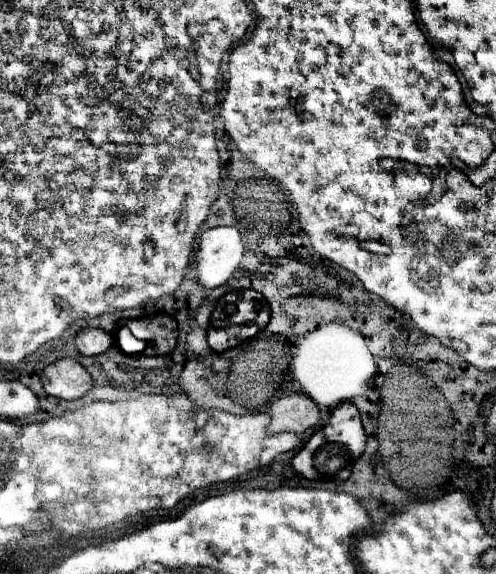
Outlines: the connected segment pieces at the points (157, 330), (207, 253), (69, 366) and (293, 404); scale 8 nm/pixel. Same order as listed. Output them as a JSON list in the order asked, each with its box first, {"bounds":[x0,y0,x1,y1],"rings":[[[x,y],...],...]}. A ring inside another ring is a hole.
[{"bounds":[120,315,178,357],"rings":[[[168,315],[128,319],[128,321],[122,321],[120,325],[126,325],[134,337],[144,339],[144,341],[152,341],[152,345],[148,345],[148,349],[144,351],[144,355],[148,355],[148,357],[168,355],[176,347],[178,327],[176,327],[174,319]],[[174,327],[176,327],[176,335],[174,335]]]},{"bounds":[196,227,244,289],"rings":[[[212,227],[212,229],[208,229],[200,237],[200,249],[196,253],[196,269],[198,269],[200,285],[204,285],[206,289],[214,289],[214,287],[224,285],[240,265],[240,259],[242,259],[240,251],[244,251],[244,247],[242,247],[238,229],[234,229],[234,227]]]},{"bounds":[40,357,94,401],"rings":[[[68,357],[48,365],[40,379],[48,395],[64,401],[74,401],[84,397],[94,383],[90,373],[82,365]]]},{"bounds":[266,393,320,435],"rings":[[[290,393],[270,407],[270,425],[266,427],[268,433],[284,433],[292,431],[296,435],[302,435],[306,429],[320,423],[320,411],[306,397],[304,393]]]}]

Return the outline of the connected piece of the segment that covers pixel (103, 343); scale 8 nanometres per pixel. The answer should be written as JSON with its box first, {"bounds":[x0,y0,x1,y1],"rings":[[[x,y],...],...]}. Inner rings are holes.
{"bounds":[76,329,114,357],"rings":[[[82,329],[76,335],[76,347],[86,357],[96,357],[100,353],[106,353],[114,345],[114,339],[110,333],[102,329]]]}

